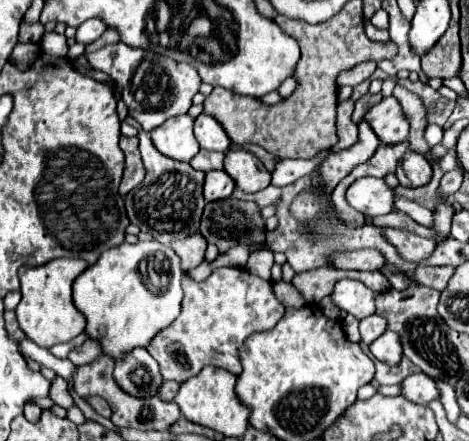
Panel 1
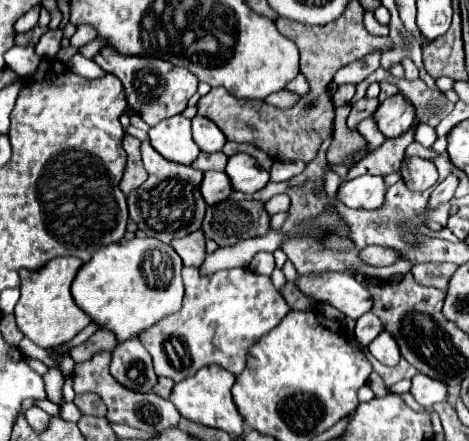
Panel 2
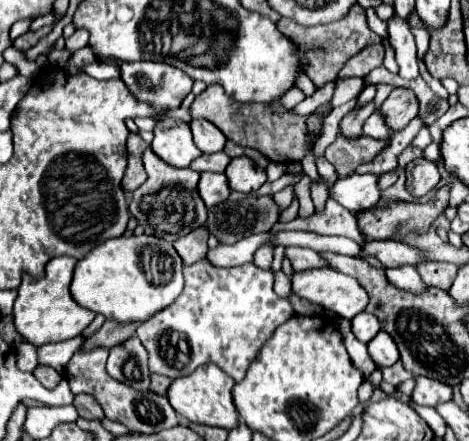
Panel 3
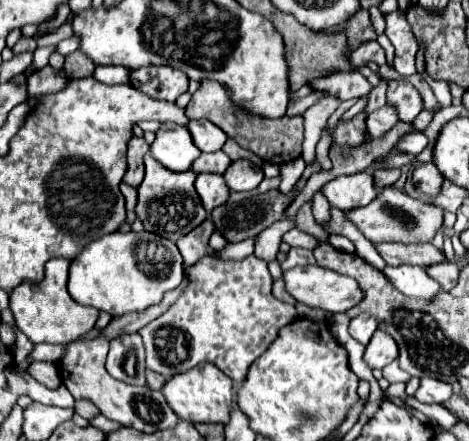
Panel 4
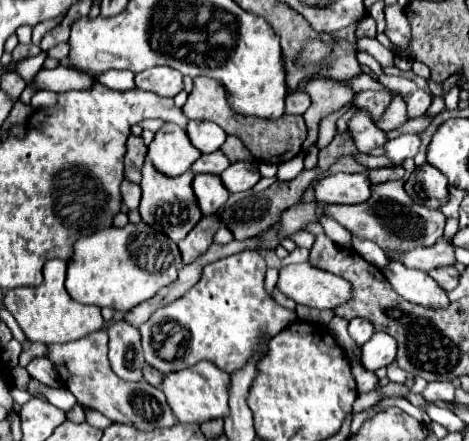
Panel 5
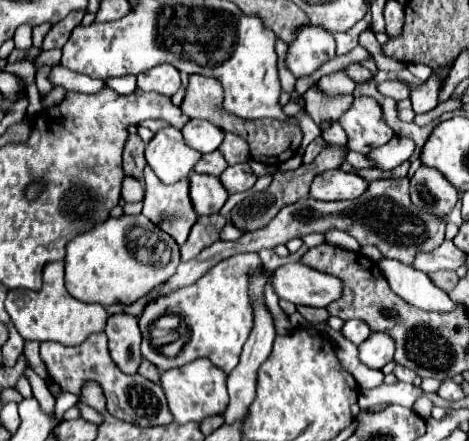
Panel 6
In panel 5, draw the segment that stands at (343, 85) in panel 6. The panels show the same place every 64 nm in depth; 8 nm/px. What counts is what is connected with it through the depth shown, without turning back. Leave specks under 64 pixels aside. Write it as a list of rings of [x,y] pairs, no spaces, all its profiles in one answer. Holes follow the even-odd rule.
[[[322,78],[322,80],[312,80],[304,86],[304,92],[312,98],[312,106],[304,112],[304,120],[306,120],[306,128],[308,128],[308,136],[302,144],[302,152],[308,154],[312,144],[316,144],[318,138],[318,124],[322,118],[326,118],[328,114],[332,114],[334,110],[342,108],[344,104],[348,104],[348,100],[354,96],[350,92],[348,86],[336,84],[336,80],[332,78]]]

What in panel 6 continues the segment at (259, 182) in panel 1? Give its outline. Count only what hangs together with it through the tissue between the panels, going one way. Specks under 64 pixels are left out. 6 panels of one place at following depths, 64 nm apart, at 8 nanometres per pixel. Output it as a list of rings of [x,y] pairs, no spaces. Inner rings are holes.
[[[236,164],[236,166],[228,166],[222,172],[220,180],[222,180],[224,188],[228,190],[228,194],[236,194],[236,192],[250,190],[258,178],[248,164]]]

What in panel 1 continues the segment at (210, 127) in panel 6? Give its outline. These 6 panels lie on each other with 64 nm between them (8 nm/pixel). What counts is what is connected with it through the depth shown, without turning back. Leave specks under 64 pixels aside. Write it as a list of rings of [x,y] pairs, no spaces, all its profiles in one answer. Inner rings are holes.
[[[200,114],[196,118],[194,134],[196,134],[196,140],[200,142],[200,146],[206,148],[206,150],[226,152],[230,148],[230,144],[232,144],[230,138],[228,138],[228,134],[220,126],[220,122],[214,120],[210,114]]]

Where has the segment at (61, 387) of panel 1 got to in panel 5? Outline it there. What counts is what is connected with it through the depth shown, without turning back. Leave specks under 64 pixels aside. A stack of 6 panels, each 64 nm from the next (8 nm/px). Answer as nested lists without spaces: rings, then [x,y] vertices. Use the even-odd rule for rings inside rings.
[[[36,358],[36,360],[32,360],[32,362],[26,366],[26,370],[28,370],[28,374],[30,374],[34,380],[38,380],[38,382],[42,382],[42,384],[46,384],[46,386],[52,386],[52,388],[62,386],[62,384],[60,384],[60,378],[54,374],[56,370],[52,370],[52,362],[50,362],[48,358]]]

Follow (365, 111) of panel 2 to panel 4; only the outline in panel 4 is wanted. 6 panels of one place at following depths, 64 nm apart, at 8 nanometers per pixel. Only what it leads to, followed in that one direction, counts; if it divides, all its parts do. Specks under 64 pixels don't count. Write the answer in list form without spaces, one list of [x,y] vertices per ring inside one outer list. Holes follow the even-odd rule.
[[[366,112],[356,114],[348,122],[340,122],[334,130],[334,144],[342,146],[360,146],[364,142],[364,132],[366,132]]]

